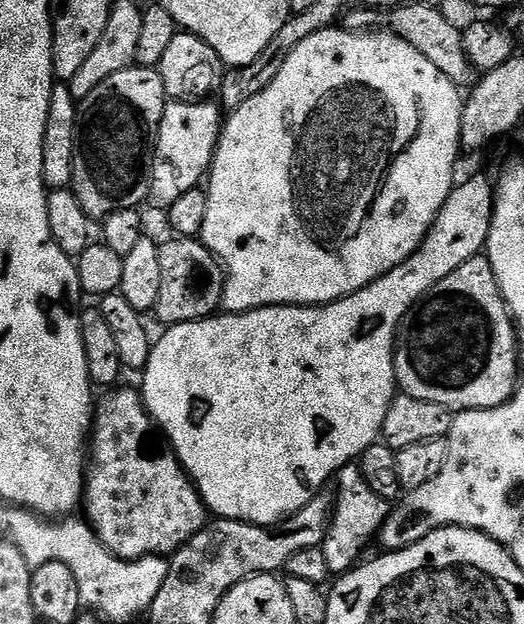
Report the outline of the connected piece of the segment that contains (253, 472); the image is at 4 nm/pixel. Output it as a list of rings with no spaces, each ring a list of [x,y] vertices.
[[[475,175],[472,179],[460,182],[451,196],[445,201],[443,208],[437,213],[429,233],[423,238],[423,244],[407,258],[397,269],[382,275],[377,281],[365,285],[357,293],[322,307],[258,307],[252,311],[238,313],[216,313],[210,319],[198,319],[192,323],[176,323],[168,326],[163,336],[154,340],[151,356],[142,372],[143,387],[141,394],[147,411],[151,414],[152,424],[161,432],[169,444],[179,463],[187,470],[203,504],[212,516],[220,519],[239,519],[243,523],[252,523],[258,527],[275,527],[284,523],[292,515],[296,515],[309,501],[324,490],[323,487],[332,478],[338,476],[342,467],[354,464],[369,445],[373,445],[382,436],[385,425],[385,413],[389,413],[389,405],[397,394],[395,381],[395,341],[399,338],[399,327],[403,318],[437,285],[437,281],[445,281],[453,269],[461,269],[465,261],[480,254],[486,248],[489,237],[491,214],[495,204],[495,189],[492,180],[483,175]]]

